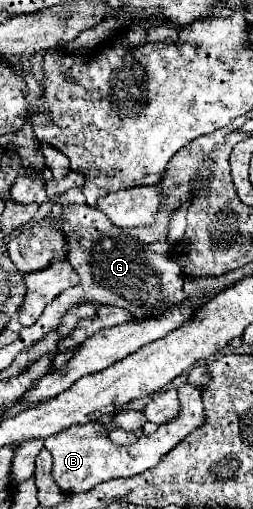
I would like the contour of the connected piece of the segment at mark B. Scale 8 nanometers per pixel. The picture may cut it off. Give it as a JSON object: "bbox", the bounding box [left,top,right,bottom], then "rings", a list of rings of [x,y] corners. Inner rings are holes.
{"bbox":[45,383,205,493],"rings":[[[183,383],[179,387],[179,401],[181,401],[181,415],[165,425],[161,425],[151,435],[141,435],[131,447],[119,447],[111,443],[107,435],[101,435],[101,423],[87,423],[87,425],[75,425],[69,427],[57,435],[51,435],[45,439],[45,447],[53,455],[53,477],[57,485],[67,493],[85,493],[91,491],[97,483],[119,479],[119,477],[133,477],[137,473],[143,473],[159,463],[165,453],[169,453],[179,442],[181,442],[191,431],[201,427],[205,423],[205,407],[201,401],[201,391],[191,387],[189,383]]]}

